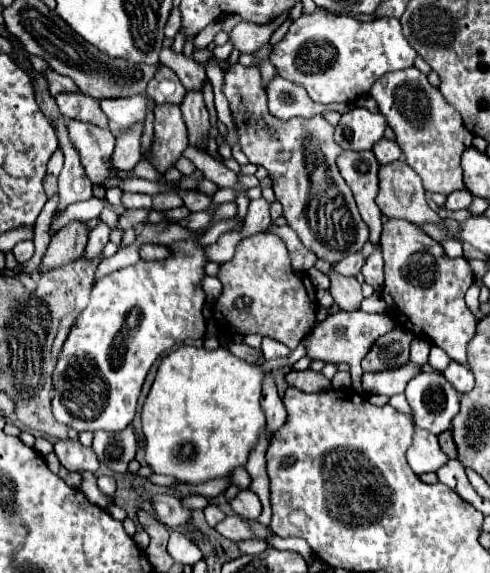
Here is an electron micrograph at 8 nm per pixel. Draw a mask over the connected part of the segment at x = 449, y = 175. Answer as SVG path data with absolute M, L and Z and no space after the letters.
M406 68L400 72L388 72L378 78L370 90L370 96L378 102L380 112L386 116L396 140L406 156L406 162L422 178L426 192L450 194L464 188L460 156L472 146L474 134L470 134L462 122L462 116L444 100L438 88L434 88L426 74Z

